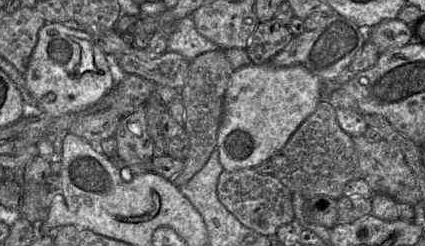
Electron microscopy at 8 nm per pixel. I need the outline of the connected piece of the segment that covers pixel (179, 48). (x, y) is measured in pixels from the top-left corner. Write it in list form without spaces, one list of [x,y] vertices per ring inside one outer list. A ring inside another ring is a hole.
[[[191,16],[179,20],[167,39],[167,51],[178,53],[189,62],[200,54],[218,49],[216,44],[198,33]]]

